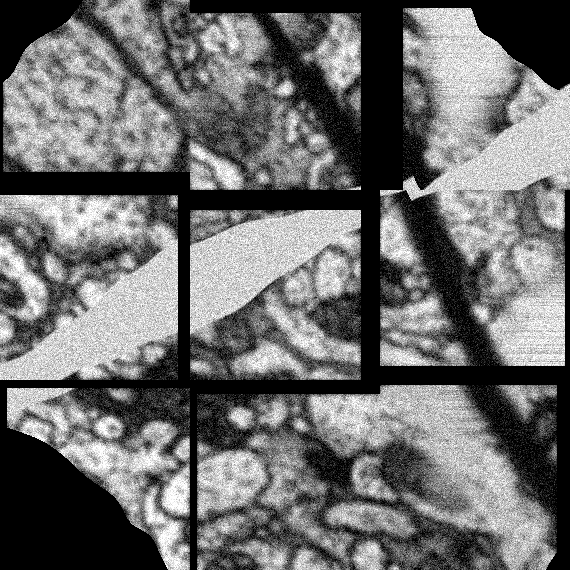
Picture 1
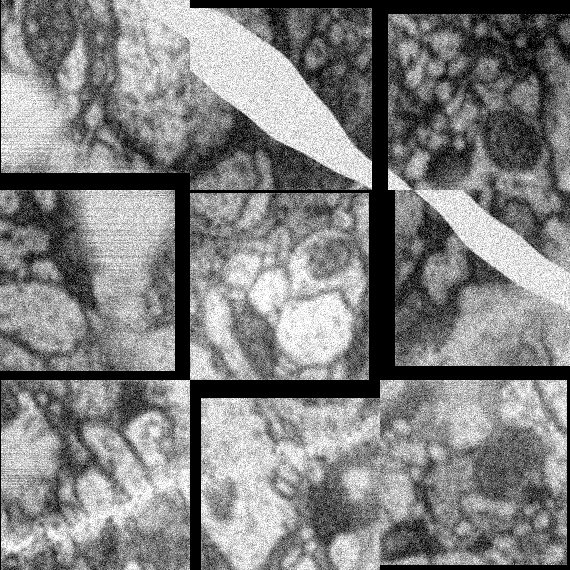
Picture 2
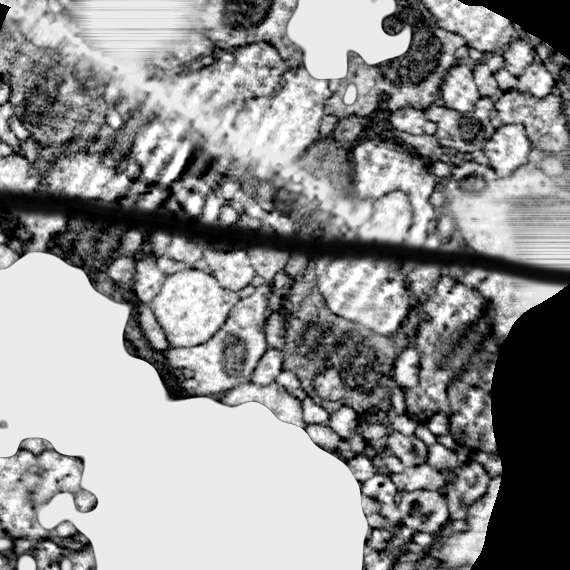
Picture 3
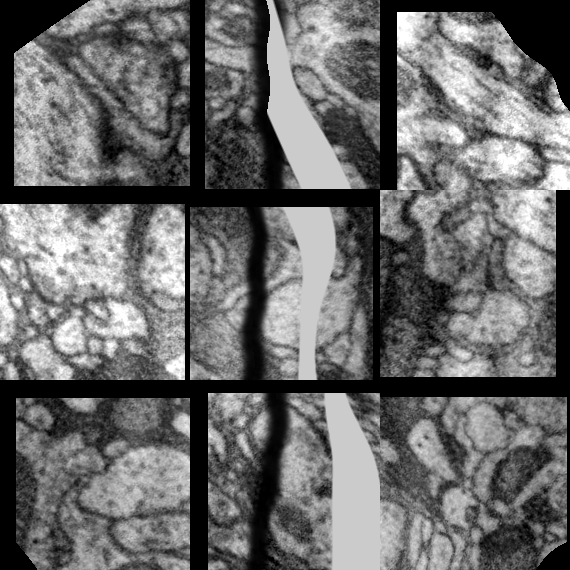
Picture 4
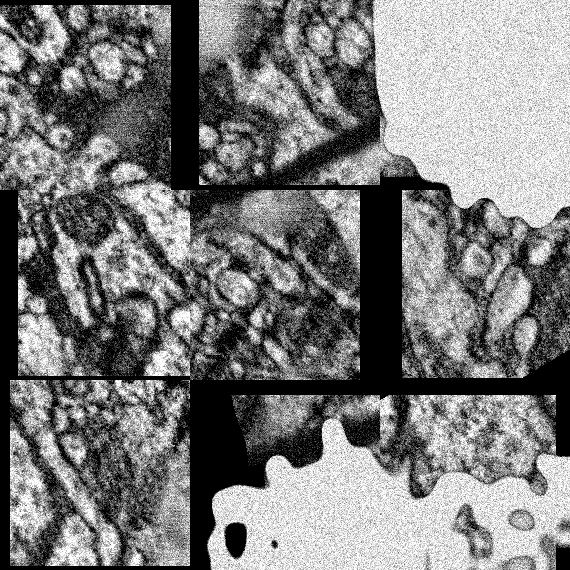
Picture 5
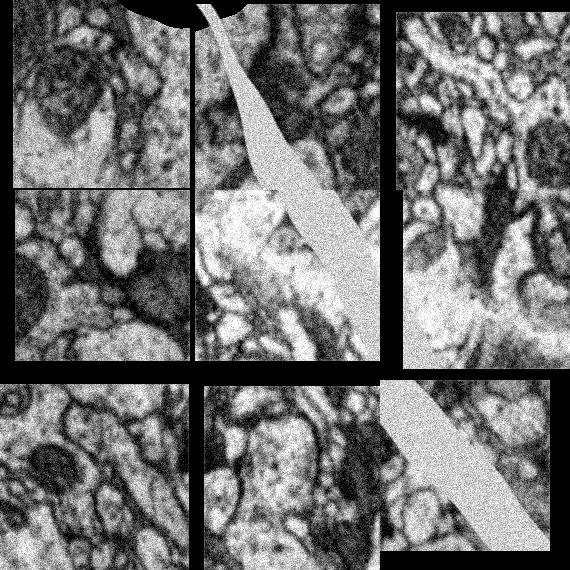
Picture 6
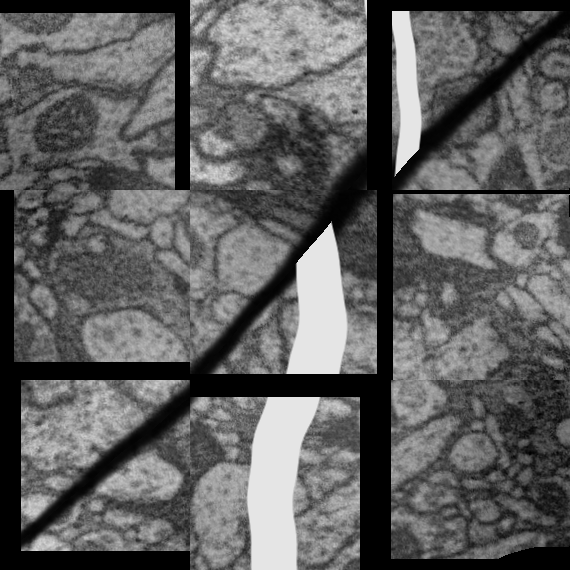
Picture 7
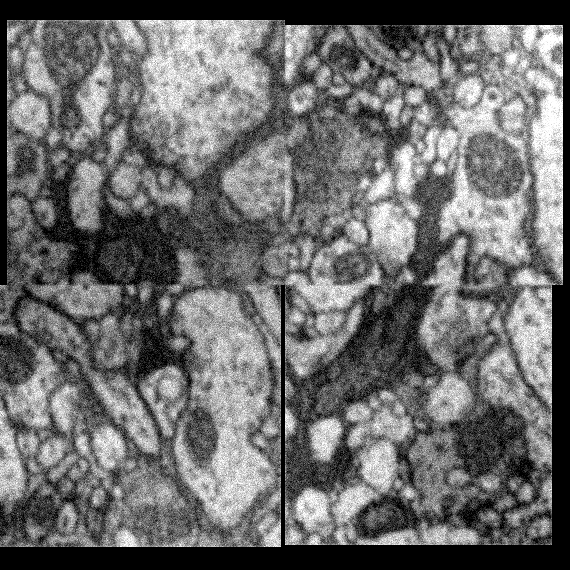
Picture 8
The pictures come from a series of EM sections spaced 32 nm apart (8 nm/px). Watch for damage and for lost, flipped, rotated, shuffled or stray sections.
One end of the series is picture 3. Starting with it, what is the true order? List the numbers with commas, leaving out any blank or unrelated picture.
3, 7, 6, 4, 8, 2, 1, 5

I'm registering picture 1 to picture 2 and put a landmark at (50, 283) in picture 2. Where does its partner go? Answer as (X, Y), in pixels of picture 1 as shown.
(203, 456)

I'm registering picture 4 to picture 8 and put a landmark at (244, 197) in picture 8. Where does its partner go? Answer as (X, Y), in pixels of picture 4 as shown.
(175, 279)

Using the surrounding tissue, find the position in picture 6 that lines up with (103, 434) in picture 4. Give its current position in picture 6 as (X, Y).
(119, 298)

